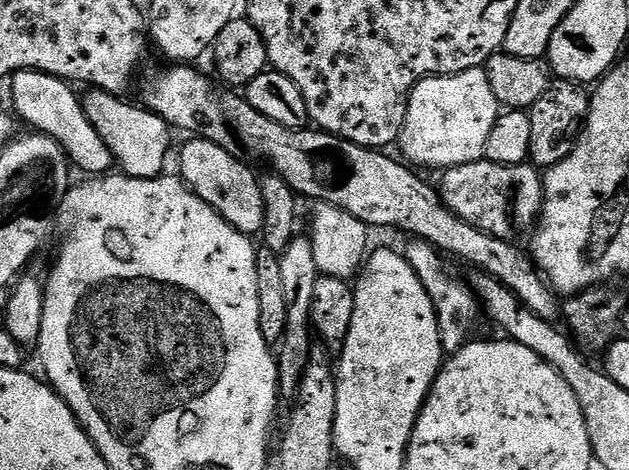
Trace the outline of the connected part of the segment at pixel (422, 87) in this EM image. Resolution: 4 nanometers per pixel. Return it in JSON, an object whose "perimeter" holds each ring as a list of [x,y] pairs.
{"perimeter":[[[483,68],[467,69],[451,77],[425,77],[412,88],[412,94],[408,96],[408,110],[400,132],[398,149],[405,153],[403,156],[413,166],[429,165],[437,171],[453,165],[474,163],[484,157],[486,139],[490,139],[490,131],[497,128],[496,116],[499,113],[502,113],[502,106],[496,100],[494,91],[490,91],[490,79],[486,79]]]}

